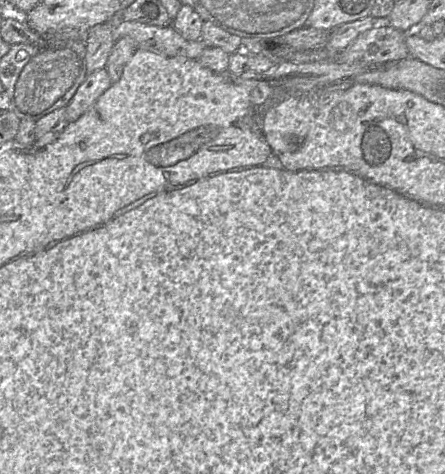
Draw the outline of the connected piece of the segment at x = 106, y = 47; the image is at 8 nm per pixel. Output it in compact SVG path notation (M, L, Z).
M118 12L104 23L97 24L87 31L85 61L89 73L106 67L108 64L111 49L119 39L117 27L122 20L121 12Z

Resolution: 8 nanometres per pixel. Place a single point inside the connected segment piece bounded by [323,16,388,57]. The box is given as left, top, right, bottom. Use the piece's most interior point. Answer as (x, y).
(340, 36)

